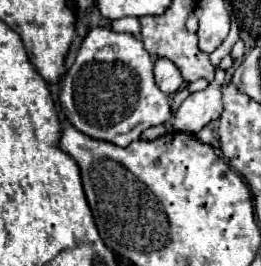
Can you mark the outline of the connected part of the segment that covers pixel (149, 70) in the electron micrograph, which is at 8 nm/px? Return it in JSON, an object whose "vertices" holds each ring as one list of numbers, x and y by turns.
{"vertices":[[108,27,90,29,90,33,80,45,80,51,72,67,66,71,64,79,60,81,58,99,60,99,60,107,64,115,80,133,92,139,98,139,98,141,110,141,118,147,128,147,132,141,140,139,142,131,156,127,156,125,166,125,172,119,170,101,154,83,152,59,148,51,144,49,142,41,128,33,114,33]]}

